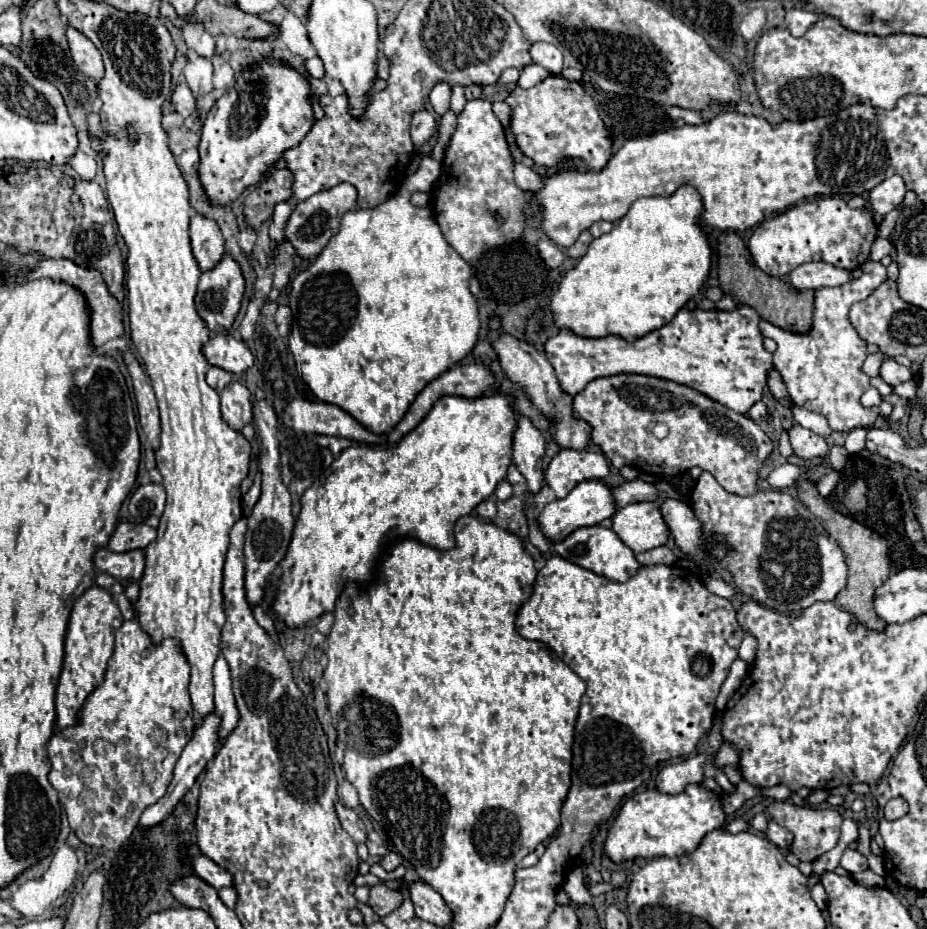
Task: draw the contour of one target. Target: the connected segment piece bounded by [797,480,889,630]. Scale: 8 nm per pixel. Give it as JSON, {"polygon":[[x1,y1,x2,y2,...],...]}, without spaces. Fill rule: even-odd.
{"polygon":[[799,480,797,482,797,496,813,512,813,516,817,516,817,520,821,520,821,524,829,532,829,536,835,536,839,548,845,554,845,562,847,562,847,568,849,568,847,586,835,596,833,604,839,606,839,608,843,608,843,610,847,610,849,614,853,614,869,630,883,630,887,624,873,610,873,594,889,578,887,542,877,532,873,532,873,530,865,528,863,524,855,522,853,518,843,516,841,512,833,510,825,502,825,498,817,492,817,488,815,488,815,484,811,480]]}

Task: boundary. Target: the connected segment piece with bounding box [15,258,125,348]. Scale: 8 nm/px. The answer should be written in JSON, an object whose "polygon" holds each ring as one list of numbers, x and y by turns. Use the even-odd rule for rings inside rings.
{"polygon":[[45,258,41,262,33,264,31,268,15,268,15,274,23,276,25,280,51,278,51,280,57,280,57,282,73,284,73,288,77,288,85,296,85,302,87,302,87,308,89,308,89,334,91,334,91,340,93,340,95,348,103,346,111,338,119,338,125,332,123,330,123,310,121,310,119,302,109,294,105,282,103,282,103,278,97,270,81,268,81,266,77,266,77,264,73,264,71,260,65,260,65,258,59,258,59,260]]}

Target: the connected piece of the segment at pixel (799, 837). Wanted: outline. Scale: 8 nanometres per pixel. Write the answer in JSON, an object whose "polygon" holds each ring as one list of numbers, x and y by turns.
{"polygon":[[791,800,785,802,771,802,767,808,767,814,771,816,773,822,777,822,779,826,785,826,787,830,793,832,793,842,791,842,791,852,797,858,819,858,821,854,829,852,831,848,837,846,839,840,839,830,841,830,841,822,843,816,829,808,829,810,819,810,819,808,807,808,807,806,797,806]]}

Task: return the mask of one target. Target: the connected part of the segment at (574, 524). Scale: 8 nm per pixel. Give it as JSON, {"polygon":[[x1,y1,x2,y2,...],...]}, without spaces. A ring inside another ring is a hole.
{"polygon":[[587,480,577,484,563,500,555,500,551,504,547,504,539,516,537,516,537,524,539,530,553,542,561,542,565,540,565,536,569,536,571,532,575,532,577,528,583,526,597,526,601,520,611,518,615,514,615,500,611,494,611,488,605,486,601,480]]}

